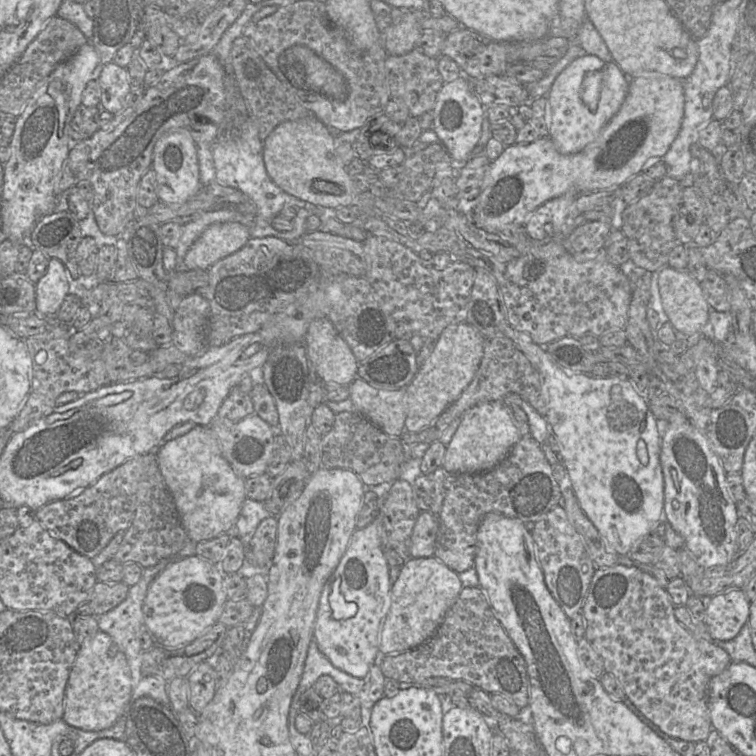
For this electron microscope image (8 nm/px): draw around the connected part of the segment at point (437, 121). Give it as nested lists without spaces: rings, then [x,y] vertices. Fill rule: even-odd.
[[[461,75],[451,82],[444,83],[437,94],[436,102],[431,112],[433,115],[431,130],[436,133],[439,143],[443,145],[452,161],[467,162],[471,151],[478,144],[483,117],[486,112],[486,108],[472,90],[471,80]]]

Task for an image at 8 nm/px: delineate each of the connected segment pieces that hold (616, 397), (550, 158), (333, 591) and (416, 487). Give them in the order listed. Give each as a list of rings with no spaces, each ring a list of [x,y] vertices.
[[[507,324],[502,335],[517,345],[541,375],[547,404],[546,420],[559,442],[561,462],[568,471],[581,509],[612,551],[619,556],[629,555],[657,523],[665,522],[661,437],[657,419],[650,411],[648,402],[630,379],[568,373],[553,362],[546,347],[534,343],[527,333]]]
[[[630,77],[627,95],[620,109],[584,150],[575,154],[562,154],[550,137],[539,137],[531,143],[506,146],[502,154],[490,162],[481,193],[474,199],[474,223],[489,232],[499,232],[499,228],[507,224],[523,224],[534,210],[551,199],[574,191],[581,193],[618,187],[634,175],[640,174],[650,162],[662,160],[679,133],[684,105],[683,80],[673,77]]]
[[[378,515],[371,524],[362,529],[356,529],[352,534],[344,555],[322,590],[313,630],[313,640],[321,653],[334,667],[356,678],[365,677],[375,663],[375,658],[379,654],[384,620],[391,606],[392,583],[378,531],[380,522],[381,516]]]
[[[441,467],[428,474],[421,474],[413,481],[413,492],[420,511],[438,516],[444,500],[444,481],[447,472]]]

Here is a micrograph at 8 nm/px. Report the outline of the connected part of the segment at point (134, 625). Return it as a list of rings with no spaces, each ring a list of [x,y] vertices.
[[[167,558],[167,559],[161,560],[158,564],[156,564],[153,567],[143,568],[144,570],[143,570],[141,579],[139,580],[137,584],[129,587],[129,591],[128,591],[126,599],[115,608],[97,617],[99,629],[107,633],[108,635],[110,635],[112,639],[116,642],[116,644],[119,646],[121,651],[125,654],[130,671],[131,671],[133,689],[134,689],[135,684],[137,684],[139,680],[142,678],[141,667],[142,667],[142,662],[143,662],[144,651],[142,650],[141,643],[140,643],[140,629],[142,625],[144,625],[144,613],[143,613],[144,601],[145,601],[149,586],[152,583],[152,581],[169,565],[170,565],[170,558]]]

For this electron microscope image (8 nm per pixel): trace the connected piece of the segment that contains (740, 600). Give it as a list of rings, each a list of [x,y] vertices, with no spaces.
[[[742,589],[729,590],[706,599],[704,623],[715,642],[735,638],[749,619],[750,602]]]

